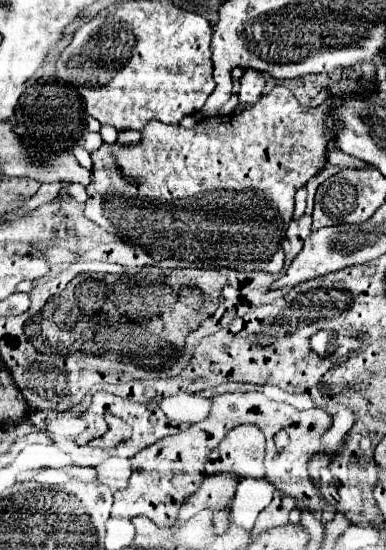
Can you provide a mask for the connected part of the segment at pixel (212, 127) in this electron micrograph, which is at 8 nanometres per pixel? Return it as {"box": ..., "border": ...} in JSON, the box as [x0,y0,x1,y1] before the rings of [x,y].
{"box":[85,87,335,273],"border":[[[273,87],[273,91],[269,95],[263,95],[257,103],[257,107],[249,107],[243,113],[233,113],[233,115],[213,115],[213,117],[205,117],[203,121],[199,121],[193,129],[185,129],[181,125],[163,125],[159,121],[151,121],[145,125],[143,133],[143,141],[139,145],[131,145],[131,147],[121,147],[117,143],[107,145],[103,143],[97,151],[91,153],[93,157],[93,175],[91,175],[91,185],[87,187],[87,203],[85,203],[85,215],[95,221],[97,225],[101,225],[107,233],[113,233],[117,237],[121,237],[123,241],[129,241],[133,245],[143,247],[149,255],[153,255],[155,261],[161,259],[183,259],[183,261],[201,261],[201,263],[209,263],[211,267],[227,267],[227,269],[235,269],[235,271],[267,271],[267,273],[279,273],[283,269],[283,239],[285,239],[285,231],[287,225],[293,219],[293,195],[297,189],[305,187],[305,183],[315,177],[327,163],[327,155],[331,149],[335,149],[335,127],[327,125],[325,119],[331,113],[331,109],[335,109],[335,97],[325,99],[319,107],[305,111],[299,103],[295,103],[295,97],[289,93],[287,87]]]}

